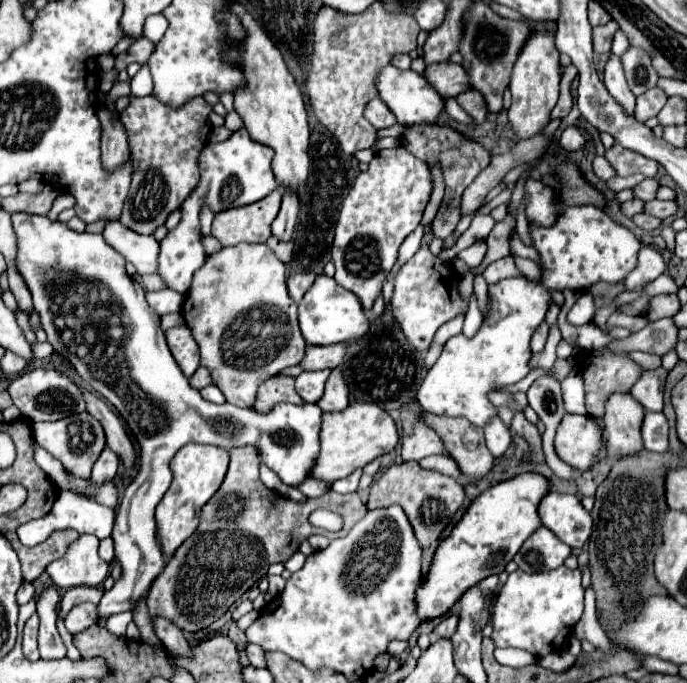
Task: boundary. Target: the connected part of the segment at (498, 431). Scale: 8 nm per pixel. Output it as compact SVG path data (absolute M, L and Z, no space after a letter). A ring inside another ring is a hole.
M497 415L497 417L489 419L489 425L483 431L485 431L487 447L493 453L493 457L501 457L507 451L509 443L511 443L511 431L509 431L509 427Z

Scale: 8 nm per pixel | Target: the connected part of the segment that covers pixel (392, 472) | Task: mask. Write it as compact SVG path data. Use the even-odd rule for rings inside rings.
M403 461L391 465L373 485L371 485L371 497L369 497L369 509L375 507L387 507L387 505L401 505L407 513L415 535L421 543L421 547L429 547L431 543L439 541L439 535L451 521L453 513L463 505L463 485L457 483L453 477L447 477L437 471L427 471L417 465L417 461Z

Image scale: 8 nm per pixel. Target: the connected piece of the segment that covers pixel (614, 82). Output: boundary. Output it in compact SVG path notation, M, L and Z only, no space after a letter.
M611 57L605 65L605 87L611 93L611 97L625 109L627 115L633 115L635 109L635 95L629 91L625 75L623 75L623 67L619 57Z

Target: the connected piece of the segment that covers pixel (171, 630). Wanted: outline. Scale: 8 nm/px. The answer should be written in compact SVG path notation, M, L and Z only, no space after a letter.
M153 617L153 625L155 625L155 631L157 631L159 639L163 641L163 645L165 645L171 653L175 653L175 655L179 655L179 657L185 657L185 659L193 659L193 651L191 651L189 643L187 643L183 631L177 629L175 623L165 621L165 619L161 619L161 617L159 617L159 619Z

